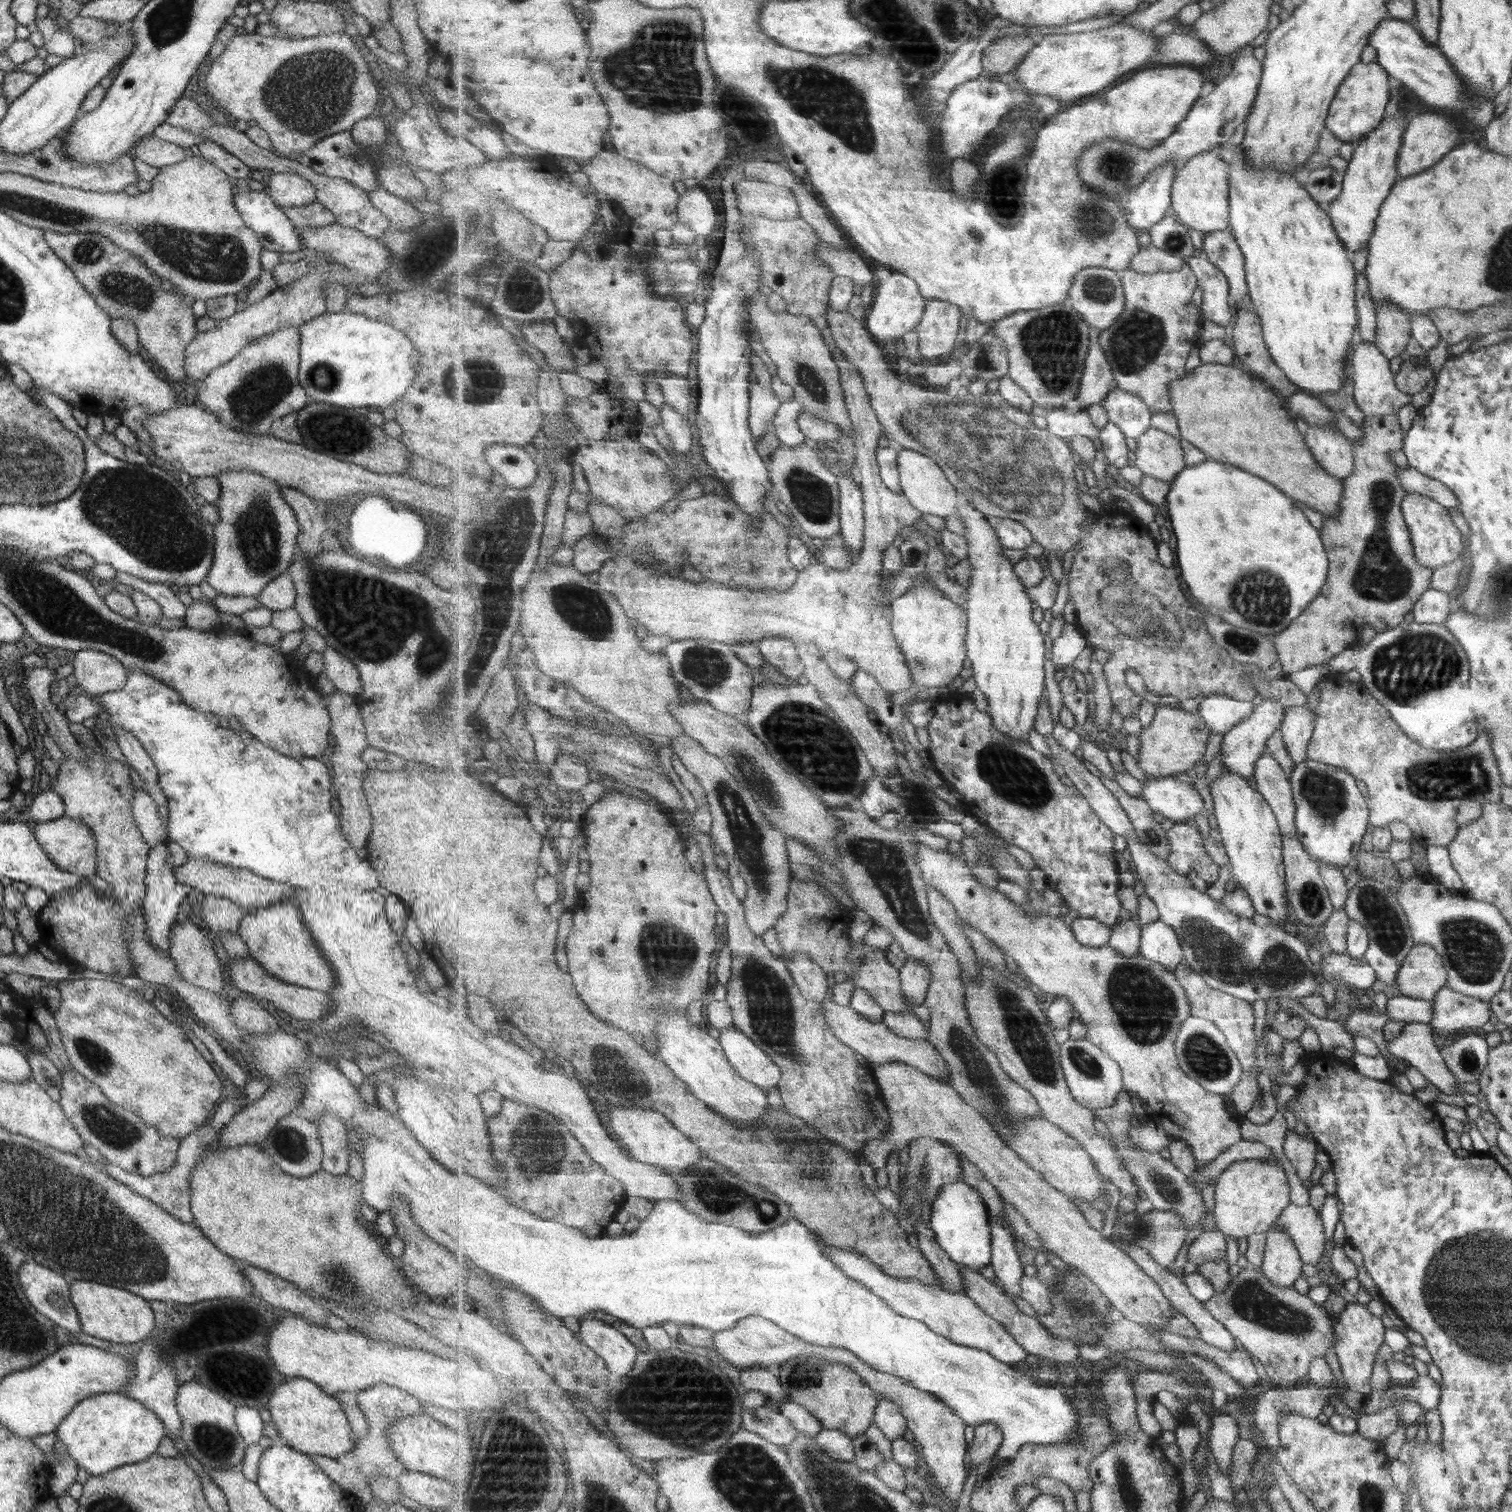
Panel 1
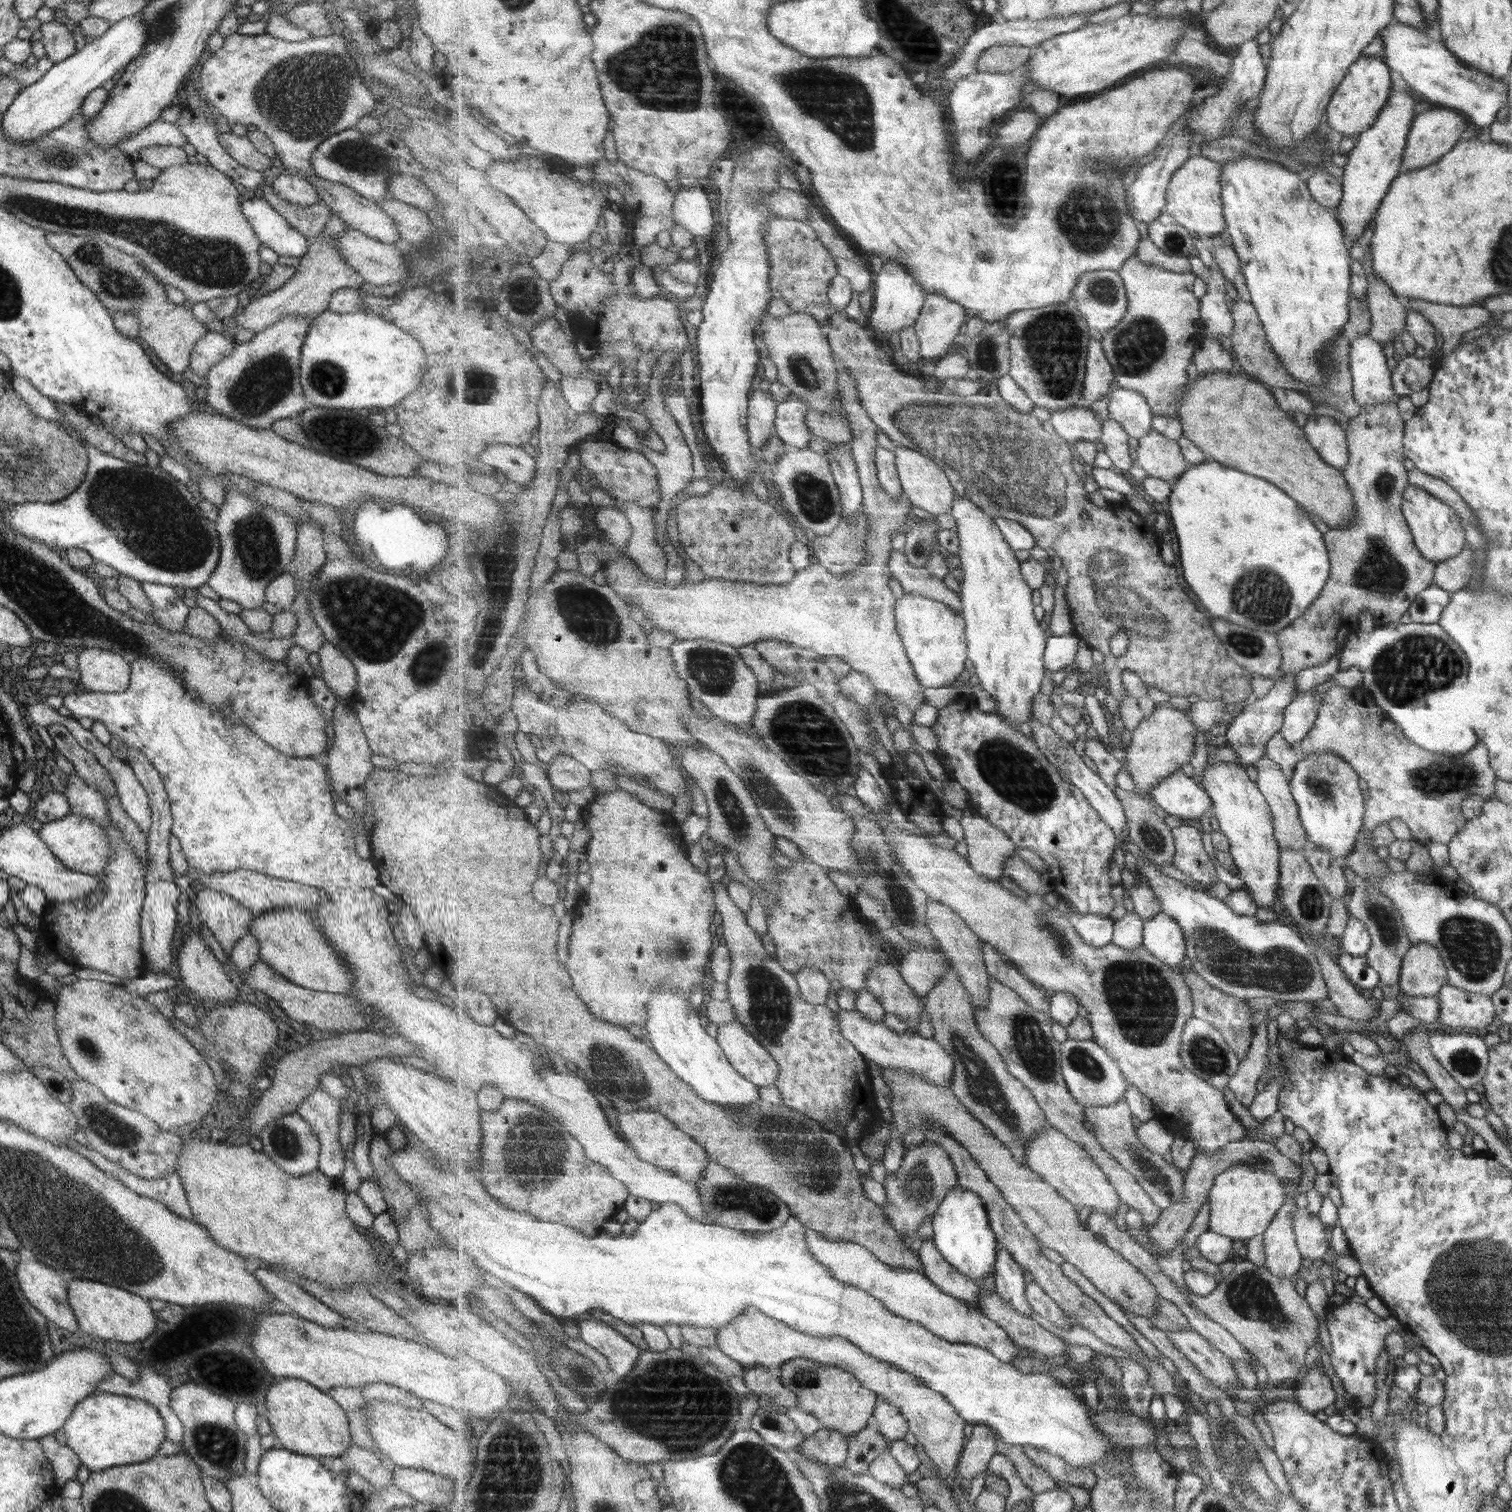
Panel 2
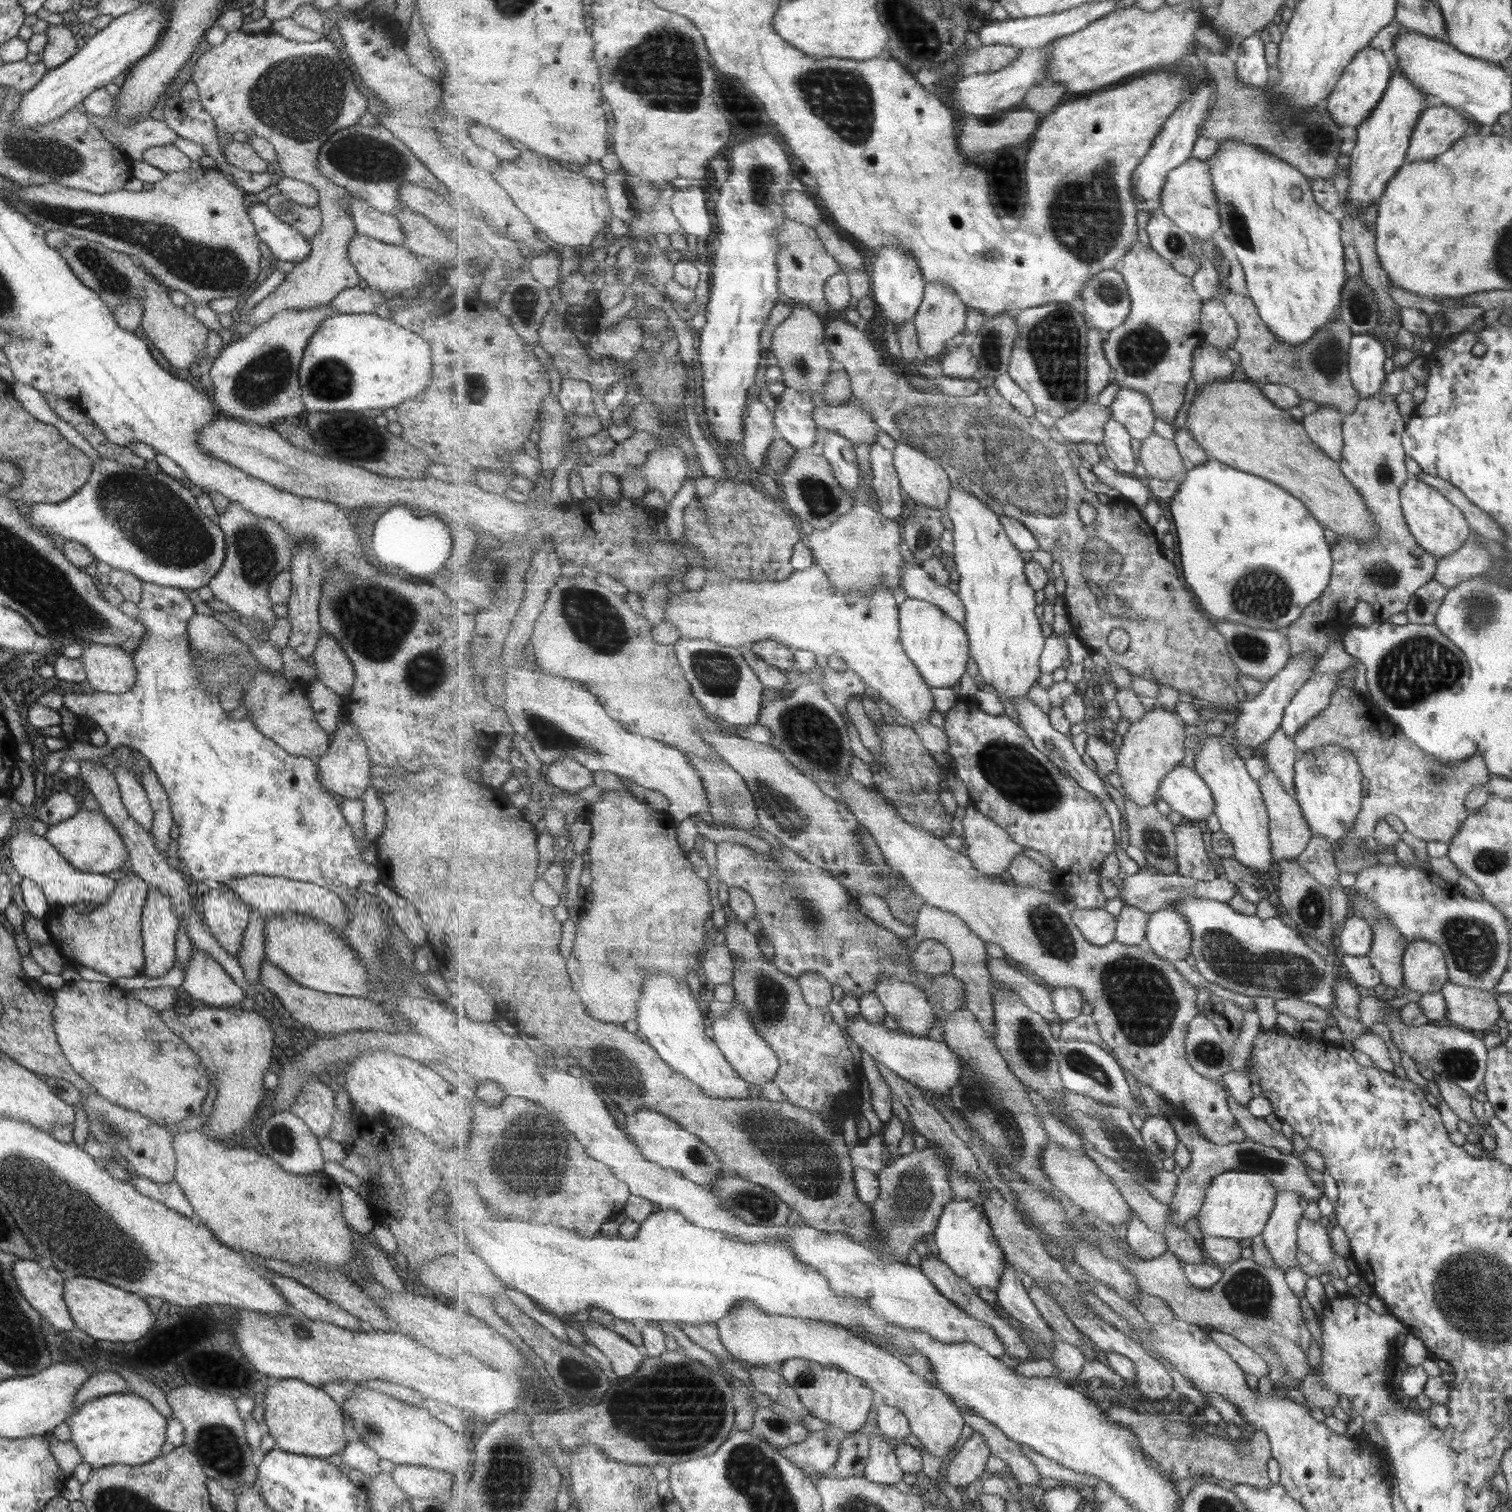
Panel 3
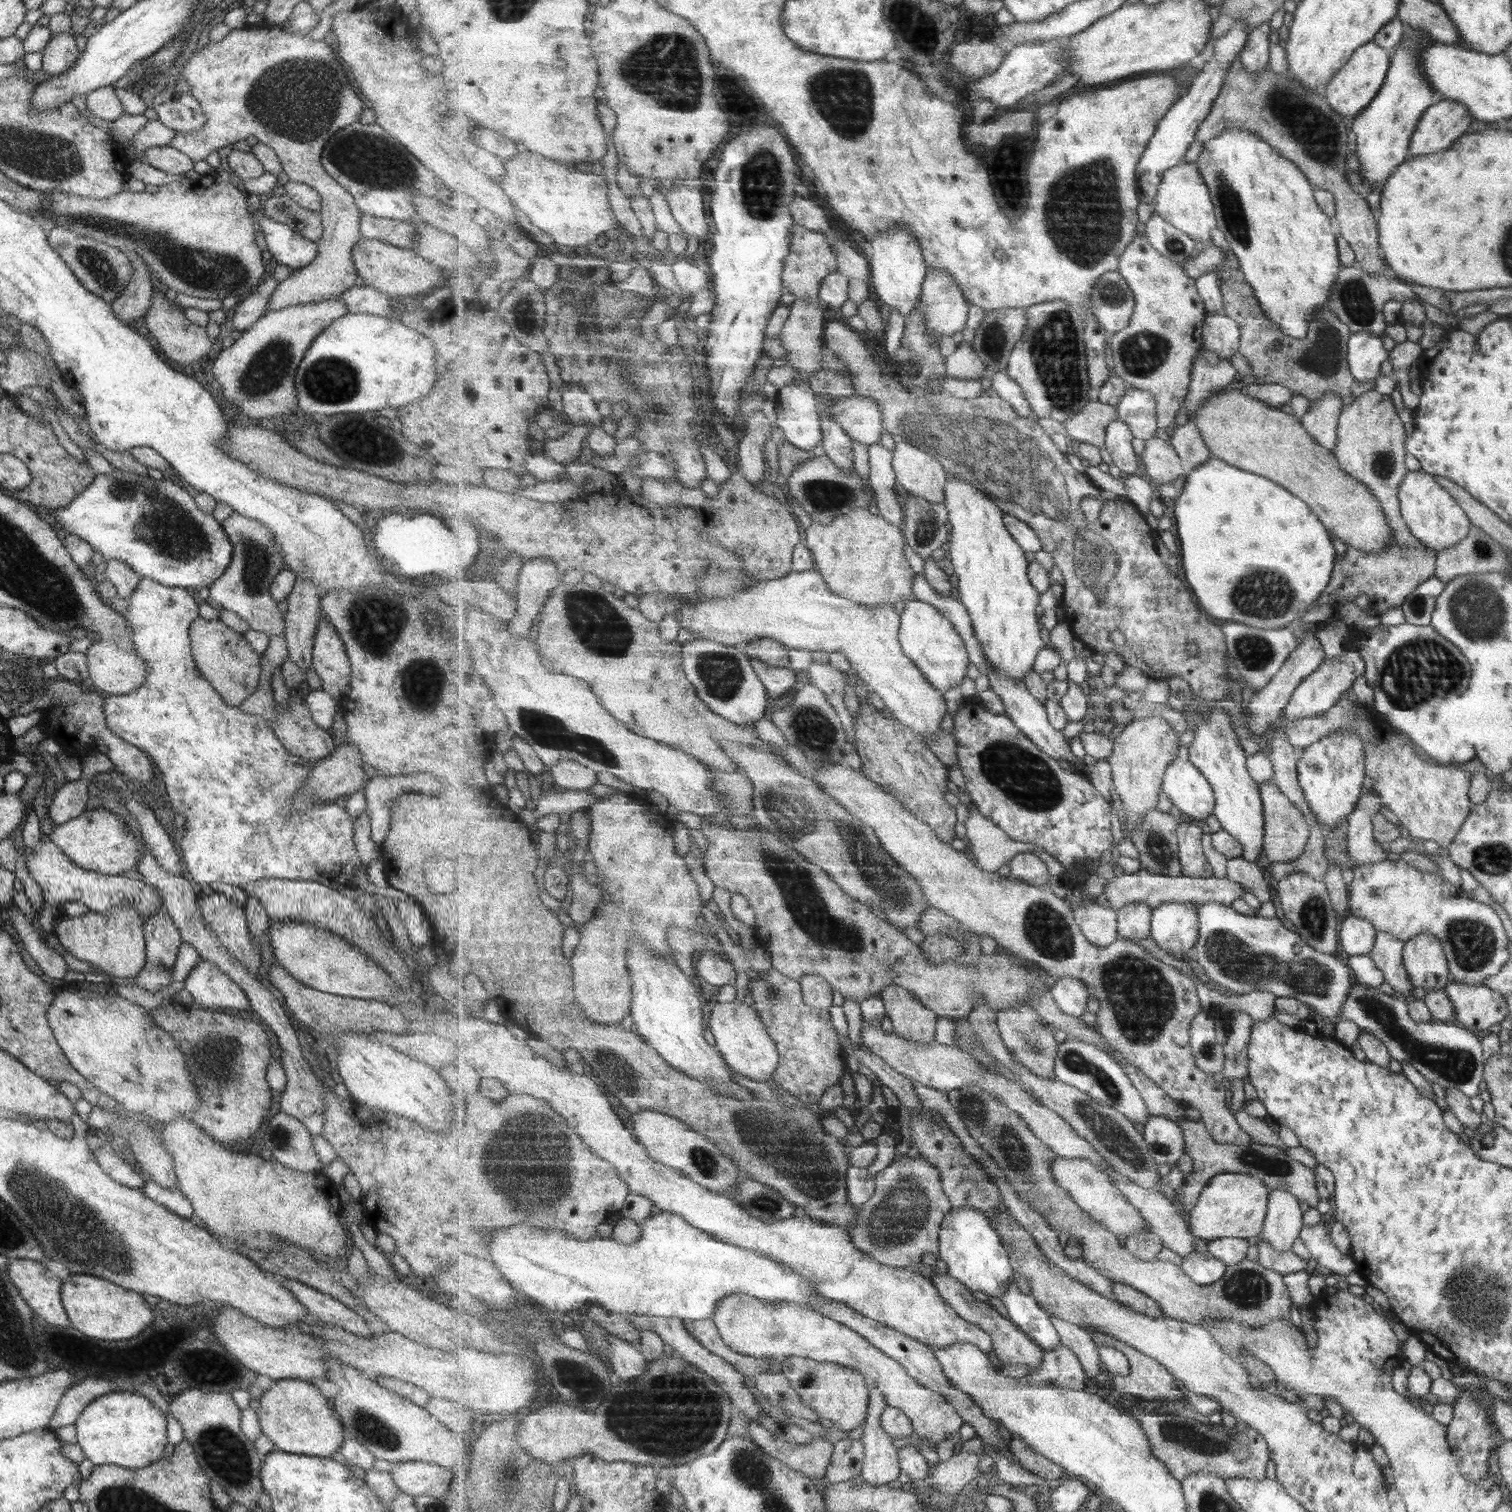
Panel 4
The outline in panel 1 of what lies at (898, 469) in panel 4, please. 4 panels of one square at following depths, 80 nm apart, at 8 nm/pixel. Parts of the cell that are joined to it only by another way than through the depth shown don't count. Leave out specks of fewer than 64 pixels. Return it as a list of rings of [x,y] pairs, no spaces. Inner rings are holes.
[[[899,448],[898,463],[902,482],[902,493],[914,508],[923,514],[936,515],[943,519],[958,514],[956,486],[948,479],[946,472],[929,455],[919,451]]]

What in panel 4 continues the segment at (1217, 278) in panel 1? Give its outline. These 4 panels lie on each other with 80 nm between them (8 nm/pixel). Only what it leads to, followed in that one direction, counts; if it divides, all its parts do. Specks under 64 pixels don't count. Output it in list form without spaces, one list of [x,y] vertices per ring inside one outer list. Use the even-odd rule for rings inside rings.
[[[1208,311],[1205,317],[1204,348],[1213,351],[1221,358],[1229,359],[1240,349],[1240,326],[1239,323],[1227,313],[1221,314]]]

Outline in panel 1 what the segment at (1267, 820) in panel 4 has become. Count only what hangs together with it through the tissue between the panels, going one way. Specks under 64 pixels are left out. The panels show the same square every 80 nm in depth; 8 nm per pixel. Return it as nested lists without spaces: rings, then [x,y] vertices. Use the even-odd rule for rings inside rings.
[[[1267,751],[1256,760],[1252,778],[1254,788],[1264,797],[1272,813],[1276,815],[1281,836],[1296,837],[1295,807],[1288,777],[1281,770],[1279,763]]]

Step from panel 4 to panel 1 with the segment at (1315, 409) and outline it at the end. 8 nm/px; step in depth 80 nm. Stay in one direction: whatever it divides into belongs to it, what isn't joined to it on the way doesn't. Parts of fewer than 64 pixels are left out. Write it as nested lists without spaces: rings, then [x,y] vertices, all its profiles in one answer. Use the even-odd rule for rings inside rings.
[[[1307,426],[1305,443],[1329,476],[1342,481],[1353,472],[1352,442],[1336,428]]]

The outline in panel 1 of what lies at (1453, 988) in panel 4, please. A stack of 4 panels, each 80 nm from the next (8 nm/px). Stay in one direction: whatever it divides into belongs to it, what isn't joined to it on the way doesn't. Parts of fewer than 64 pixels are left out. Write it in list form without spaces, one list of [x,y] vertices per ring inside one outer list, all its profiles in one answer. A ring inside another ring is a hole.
[[[1444,986],[1432,998],[1428,1025],[1437,1039],[1448,1039],[1457,1030],[1488,1028],[1490,1003],[1459,994]]]

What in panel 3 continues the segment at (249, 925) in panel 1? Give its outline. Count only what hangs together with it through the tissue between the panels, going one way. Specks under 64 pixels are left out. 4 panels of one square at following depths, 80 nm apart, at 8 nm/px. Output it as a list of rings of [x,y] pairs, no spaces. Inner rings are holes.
[[[295,912],[265,919],[263,922],[264,958],[281,969],[299,986],[338,996],[365,997],[371,992],[362,962],[344,939],[323,921]]]

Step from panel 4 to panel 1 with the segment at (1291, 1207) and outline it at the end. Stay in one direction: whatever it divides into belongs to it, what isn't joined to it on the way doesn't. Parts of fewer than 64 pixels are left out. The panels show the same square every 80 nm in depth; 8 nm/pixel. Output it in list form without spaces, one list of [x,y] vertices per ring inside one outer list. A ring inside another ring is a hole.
[[[1278,1228],[1270,1229],[1265,1233],[1264,1251],[1259,1266],[1261,1274],[1273,1286],[1293,1286],[1293,1282],[1301,1274],[1301,1264],[1298,1252],[1292,1238]]]

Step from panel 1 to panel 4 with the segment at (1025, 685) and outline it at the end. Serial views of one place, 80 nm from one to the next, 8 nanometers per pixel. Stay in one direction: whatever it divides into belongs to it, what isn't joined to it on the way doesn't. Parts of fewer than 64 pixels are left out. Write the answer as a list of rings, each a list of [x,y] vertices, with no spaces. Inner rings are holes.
[[[948,474],[945,506],[952,524],[950,560],[960,578],[960,601],[967,607],[985,651],[985,658],[1000,674],[1025,681],[1035,658],[1048,647],[1037,620],[1040,591],[1028,575],[1029,559],[1004,523],[1005,512],[976,486]]]

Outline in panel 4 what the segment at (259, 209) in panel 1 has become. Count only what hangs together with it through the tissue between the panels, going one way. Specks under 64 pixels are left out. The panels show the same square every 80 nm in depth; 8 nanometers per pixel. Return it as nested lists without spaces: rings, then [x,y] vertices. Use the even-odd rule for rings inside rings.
[[[259,209],[253,213],[253,218],[258,223],[257,229],[264,238],[266,250],[277,264],[297,270],[311,262],[317,252],[315,243],[293,232],[287,225],[275,222]]]

